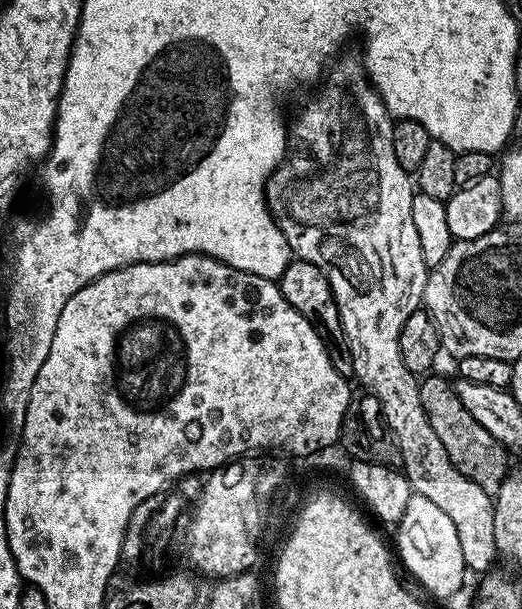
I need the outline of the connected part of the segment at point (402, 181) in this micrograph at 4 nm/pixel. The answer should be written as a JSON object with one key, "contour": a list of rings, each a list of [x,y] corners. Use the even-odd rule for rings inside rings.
{"contour":[[[344,57],[331,71],[330,78],[328,73],[326,86],[319,91],[318,98],[307,103],[306,110],[298,117],[298,126],[295,129],[293,126],[292,152],[266,181],[266,205],[282,228],[291,254],[324,271],[352,351],[354,377],[366,388],[363,390],[380,403],[382,416],[386,418],[386,425],[402,456],[401,468],[411,490],[436,503],[452,519],[467,570],[475,569],[478,575],[482,575],[493,570],[494,561],[499,560],[492,532],[494,503],[491,494],[460,475],[452,459],[448,459],[444,443],[440,443],[436,431],[432,431],[432,423],[428,423],[428,415],[424,415],[424,407],[420,407],[419,378],[404,367],[400,355],[400,331],[404,323],[408,323],[408,315],[422,305],[428,276],[420,239],[412,223],[412,199],[416,189],[411,174],[402,169],[396,159],[395,122],[384,107],[378,90],[370,84],[363,62]]]}

